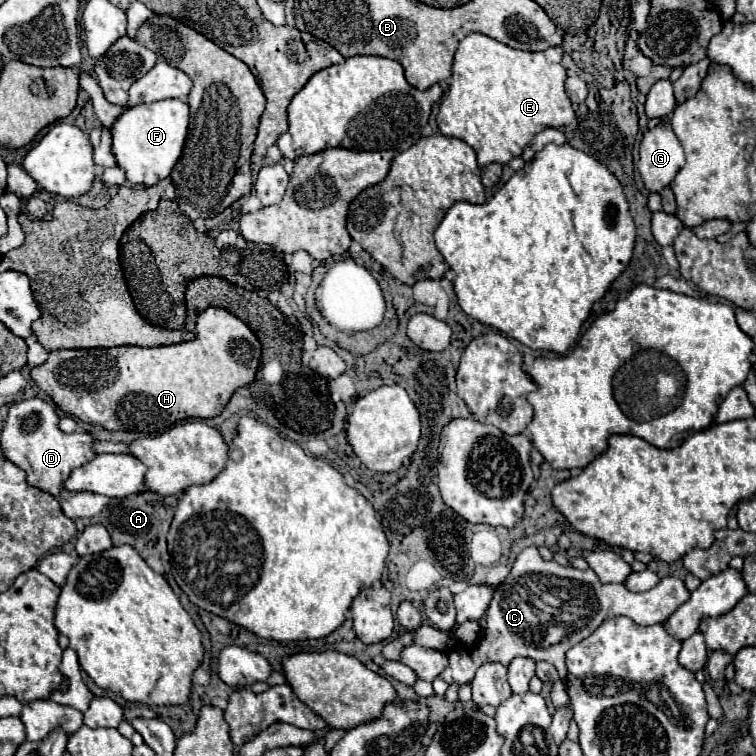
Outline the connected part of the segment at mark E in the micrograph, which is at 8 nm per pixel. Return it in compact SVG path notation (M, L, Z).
M470 33L458 43L456 49L450 89L436 115L438 129L442 135L466 141L476 151L480 167L490 163L506 165L512 157L522 155L522 149L530 145L538 131L546 127L574 131L574 127L578 127L576 113L564 91L564 81L566 69L560 63L550 63L542 51L518 51L482 33Z

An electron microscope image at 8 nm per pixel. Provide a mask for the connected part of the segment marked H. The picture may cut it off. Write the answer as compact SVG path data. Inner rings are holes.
M208 307L198 315L196 321L196 337L188 343L168 345L168 347L112 347L112 349L62 349L52 351L48 359L30 369L30 377L34 383L46 391L54 403L62 407L68 415L82 419L84 423L98 423L108 431L138 431L138 433L162 433L170 429L176 421L184 421L188 417L194 419L210 419L222 413L228 399L238 387L244 387L254 381L258 361L260 361L260 341L242 323L238 317L220 307ZM122 401L122 421L92 421L102 419L104 413L112 413Z

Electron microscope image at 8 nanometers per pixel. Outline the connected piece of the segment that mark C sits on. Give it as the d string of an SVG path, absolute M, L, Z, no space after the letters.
M526 547L516 557L510 575L494 591L482 637L468 645L468 651L464 647L448 651L448 665L440 679L448 685L462 687L474 679L474 673L484 663L510 665L514 657L528 657L552 663L560 679L566 681L566 651L588 637L606 619L626 615L638 625L656 625L666 621L688 597L690 591L684 581L676 577L660 579L650 591L632 593L622 583L600 583L592 569L580 571L558 565L556 561L544 561L536 547Z

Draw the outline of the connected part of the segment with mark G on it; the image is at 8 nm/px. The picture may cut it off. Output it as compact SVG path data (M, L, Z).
M662 121L644 133L644 139L640 143L638 171L642 175L644 187L650 193L660 193L664 187L668 187L684 163L684 149L678 143L668 121Z

